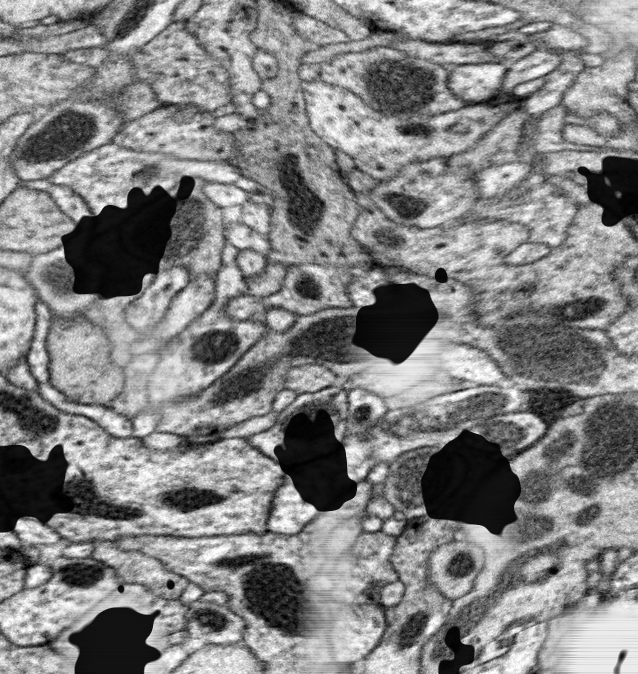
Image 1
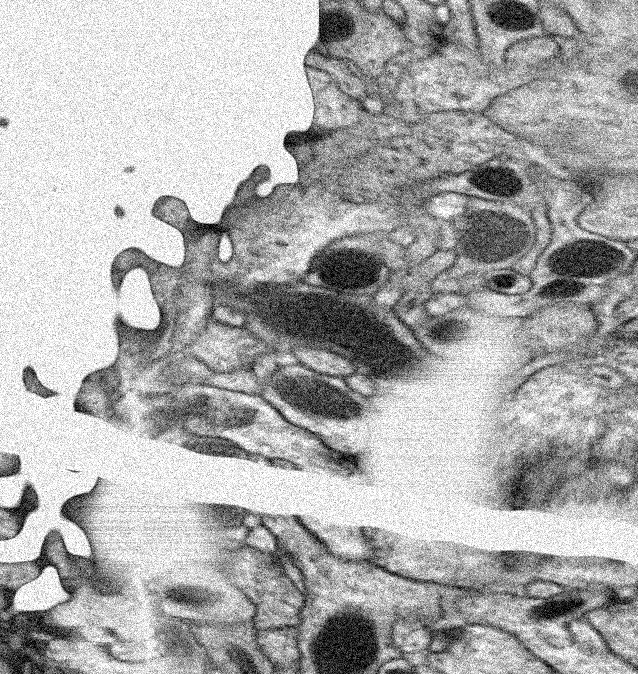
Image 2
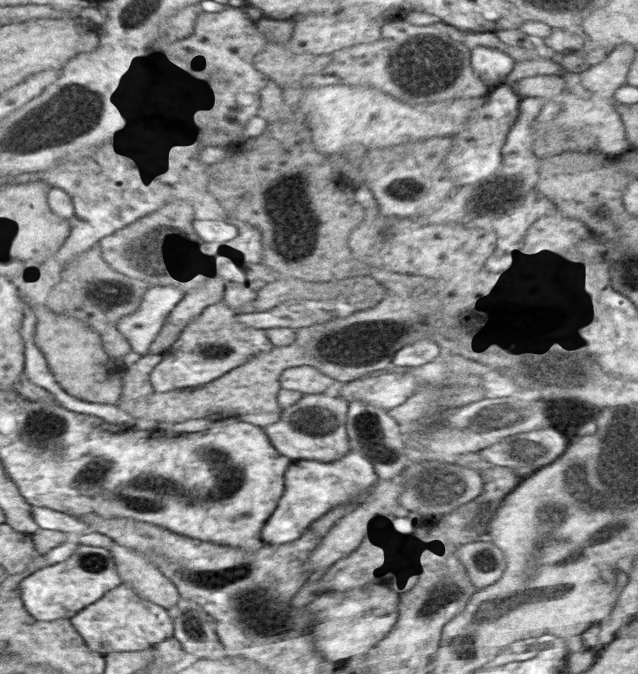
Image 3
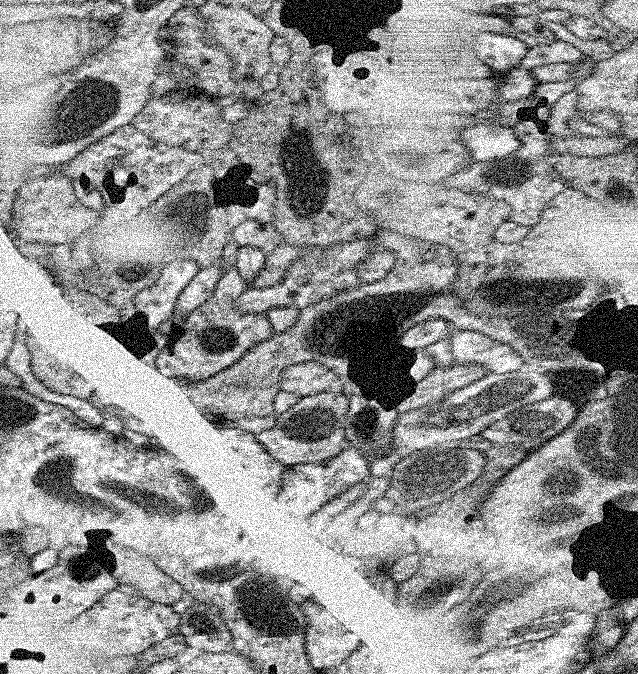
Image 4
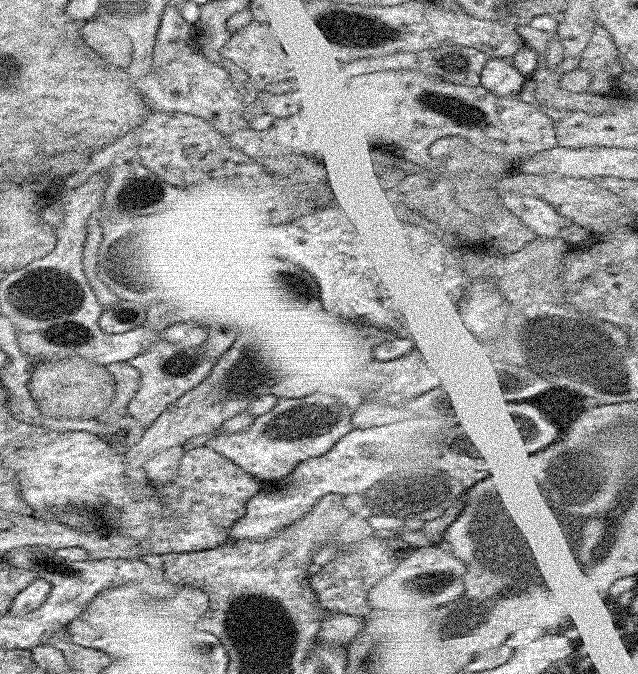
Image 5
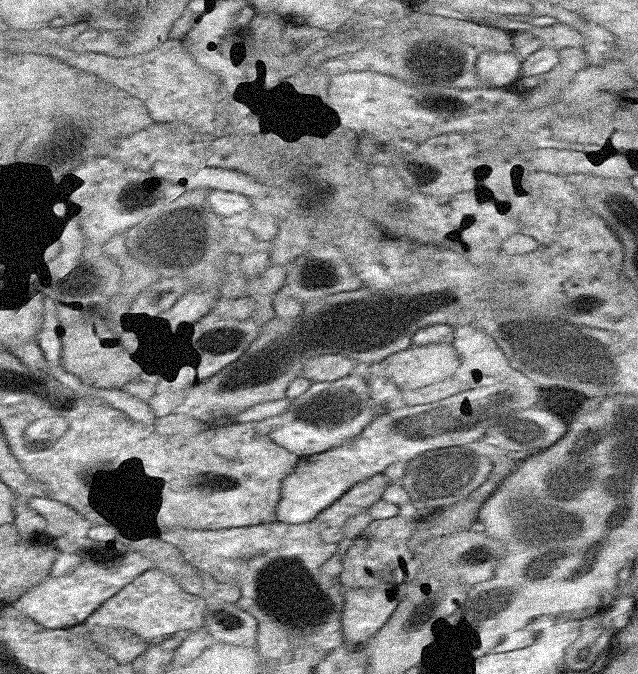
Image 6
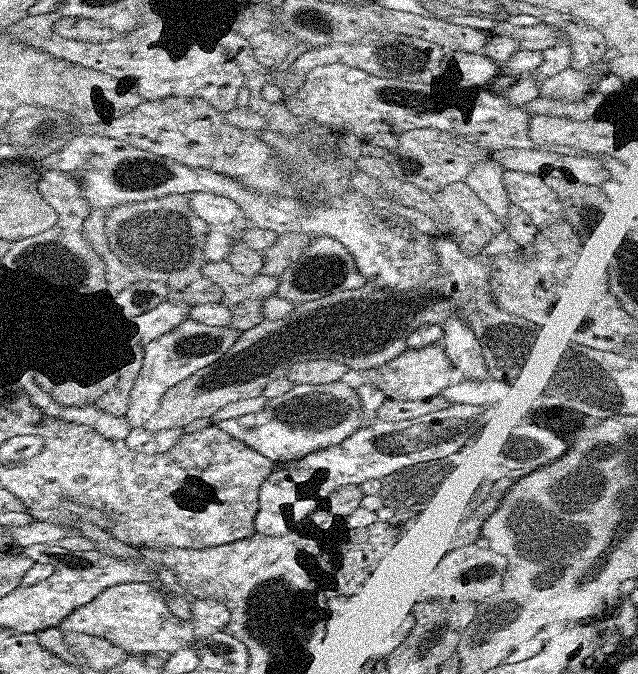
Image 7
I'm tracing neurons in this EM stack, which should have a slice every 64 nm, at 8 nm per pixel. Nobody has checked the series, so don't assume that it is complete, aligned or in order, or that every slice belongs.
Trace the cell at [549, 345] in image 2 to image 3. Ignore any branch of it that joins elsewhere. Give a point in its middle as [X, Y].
[75, 351]

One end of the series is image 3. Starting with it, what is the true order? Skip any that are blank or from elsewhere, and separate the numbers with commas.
3, 4, 1, 6, 7, 2, 5

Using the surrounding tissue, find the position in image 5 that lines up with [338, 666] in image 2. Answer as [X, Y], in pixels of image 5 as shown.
[267, 645]

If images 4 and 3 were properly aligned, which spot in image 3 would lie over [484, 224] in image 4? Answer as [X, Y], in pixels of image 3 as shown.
[474, 253]

